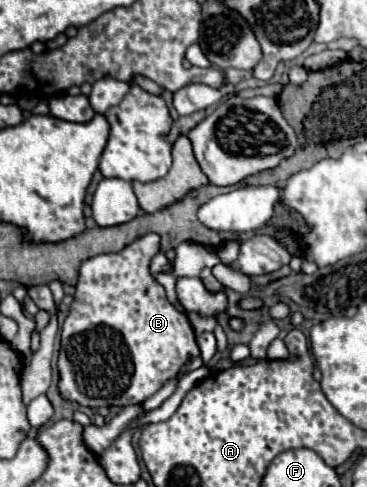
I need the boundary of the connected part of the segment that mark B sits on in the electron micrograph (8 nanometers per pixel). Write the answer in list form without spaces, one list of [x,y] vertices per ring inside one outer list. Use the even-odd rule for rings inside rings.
[[[148,233],[120,253],[96,255],[82,263],[74,303],[62,327],[58,389],[64,399],[76,401],[84,407],[138,405],[152,397],[168,379],[176,377],[184,363],[200,355],[188,315],[168,303],[164,287],[158,285],[148,271],[152,255],[158,253],[158,245],[160,237],[156,233]]]

